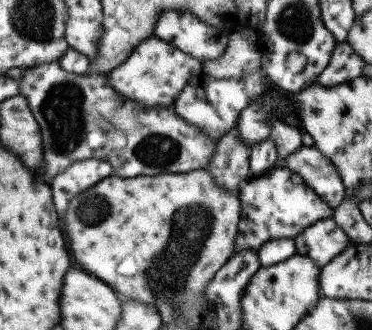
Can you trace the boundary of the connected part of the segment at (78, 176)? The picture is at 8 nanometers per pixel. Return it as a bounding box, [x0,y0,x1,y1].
[51,159,113,215]

